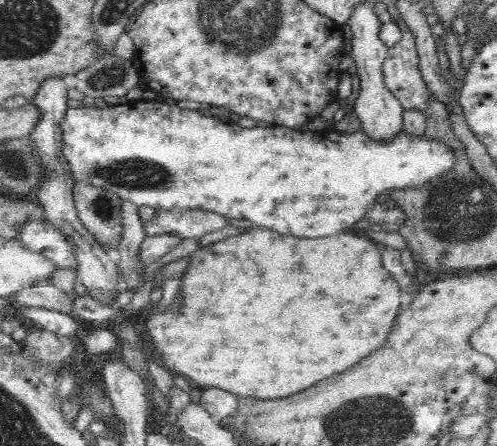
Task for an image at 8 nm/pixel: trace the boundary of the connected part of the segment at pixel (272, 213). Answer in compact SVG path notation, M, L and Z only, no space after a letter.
M120 100L110 102L105 108L68 108L58 128L58 154L66 162L73 185L80 182L102 188L137 208L150 206L165 212L191 209L217 211L227 218L246 219L253 226L299 238L319 238L349 230L364 218L366 210L379 194L418 187L435 175L444 173L454 161L448 146L438 140L406 132L401 132L391 144L382 144L368 140L360 129L352 134L343 134L334 128L326 133L303 134L298 129L265 124L247 129L235 122L156 100Z

